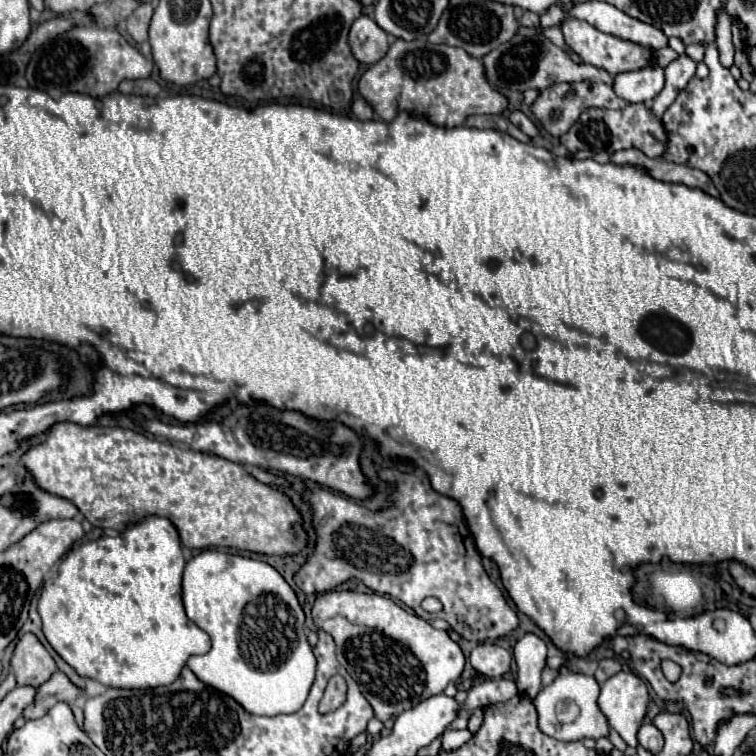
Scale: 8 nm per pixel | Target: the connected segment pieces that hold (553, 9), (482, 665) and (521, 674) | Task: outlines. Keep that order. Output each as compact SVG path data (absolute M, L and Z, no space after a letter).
M550 6L550 8L540 16L540 20L542 20L542 28L556 26L556 24L560 24L560 22L564 20L564 10L562 10L560 6Z
M484 642L478 644L470 654L470 664L488 678L500 678L510 670L512 656L508 650L504 650L498 644Z
M526 634L516 642L514 658L518 664L518 692L534 698L542 688L542 670L546 668L546 644L538 636Z

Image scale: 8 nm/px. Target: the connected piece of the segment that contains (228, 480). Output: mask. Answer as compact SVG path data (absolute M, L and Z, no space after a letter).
M58 422L48 428L46 440L42 444L36 444L24 452L20 462L28 468L38 488L70 500L74 506L78 506L84 518L98 528L112 528L122 532L132 522L154 514L168 518L176 526L182 546L192 550L222 546L256 554L296 554L306 546L302 518L294 510L290 498L254 480L240 464L212 454L162 444L126 428L84 428L72 422Z

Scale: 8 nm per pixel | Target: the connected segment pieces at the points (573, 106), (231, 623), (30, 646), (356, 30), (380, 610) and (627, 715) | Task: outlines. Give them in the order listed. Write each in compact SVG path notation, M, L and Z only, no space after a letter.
M576 82L576 84L558 84L558 86L550 86L550 88L542 90L538 100L532 104L532 112L552 136L562 136L578 120L582 110L592 108L592 106L598 106L598 108L622 108L622 106L626 106L626 102L622 102L622 98L618 98L614 94L614 88L610 84Z
M206 549L186 564L182 600L188 618L212 638L210 652L188 660L198 680L232 696L250 714L278 716L302 708L314 682L316 658L304 634L298 598L270 564Z
M24 634L12 656L12 672L18 686L42 686L56 672L56 662L34 634Z
M360 16L350 28L350 48L358 62L374 64L388 50L386 32L368 16Z
M332 590L326 594L320 594L312 608L314 624L328 634L332 634L336 642L336 654L338 662L348 670L348 674L358 682L360 692L374 708L374 716L380 722L390 720L392 716L402 714L404 710L410 710L418 706L418 702L424 702L426 698L438 696L444 692L444 688L450 682L456 682L466 666L466 658L460 650L460 646L448 636L446 630L432 628L426 620L420 616L400 608L394 600L378 594L360 594L352 590Z
M632 672L614 674L604 682L598 706L622 740L630 748L636 748L636 732L648 706L648 688L644 680Z

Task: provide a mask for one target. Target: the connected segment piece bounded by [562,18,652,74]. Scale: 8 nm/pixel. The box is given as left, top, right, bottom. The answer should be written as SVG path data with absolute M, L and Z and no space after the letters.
M568 18L566 22L562 22L562 34L564 34L566 46L570 50L574 50L584 62L588 62L588 64L592 64L596 68L604 68L610 74L638 70L638 68L644 68L644 66L648 66L652 62L652 52L650 50L646 50L646 48L642 48L638 44L620 40L616 36L604 34L604 32L596 30L594 26L590 26L588 22L578 20L578 18Z

